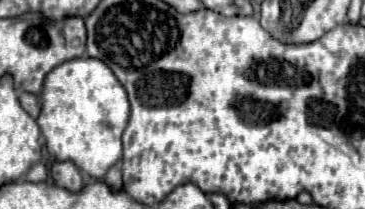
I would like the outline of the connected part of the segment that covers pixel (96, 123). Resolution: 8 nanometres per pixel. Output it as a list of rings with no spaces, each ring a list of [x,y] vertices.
[[[91,57],[65,61],[45,77],[41,97],[43,97],[43,109],[41,115],[37,117],[37,123],[47,141],[49,155],[53,155],[57,161],[65,161],[65,159],[73,161],[89,177],[103,179],[105,173],[123,157],[121,135],[129,119],[129,99],[123,85],[113,75],[113,71],[103,61]]]

